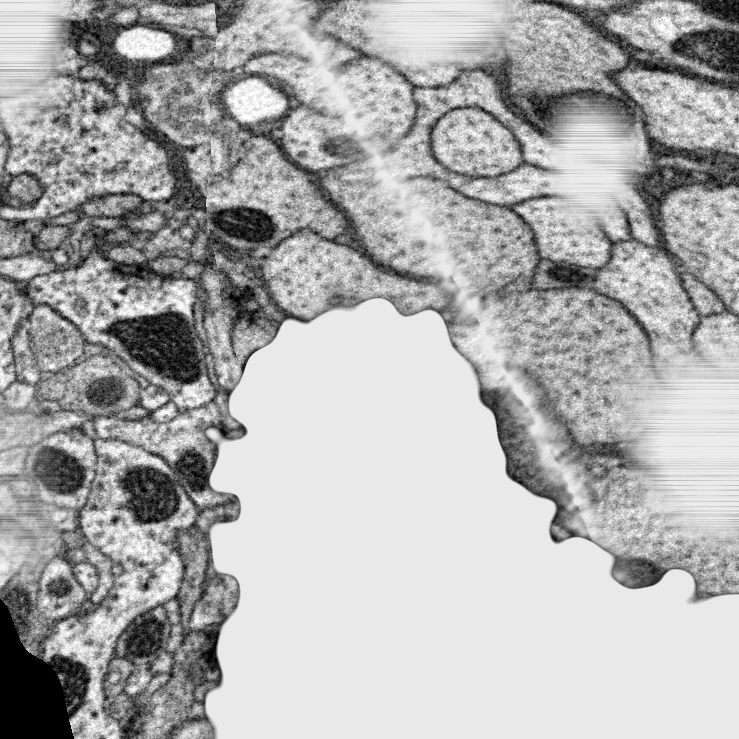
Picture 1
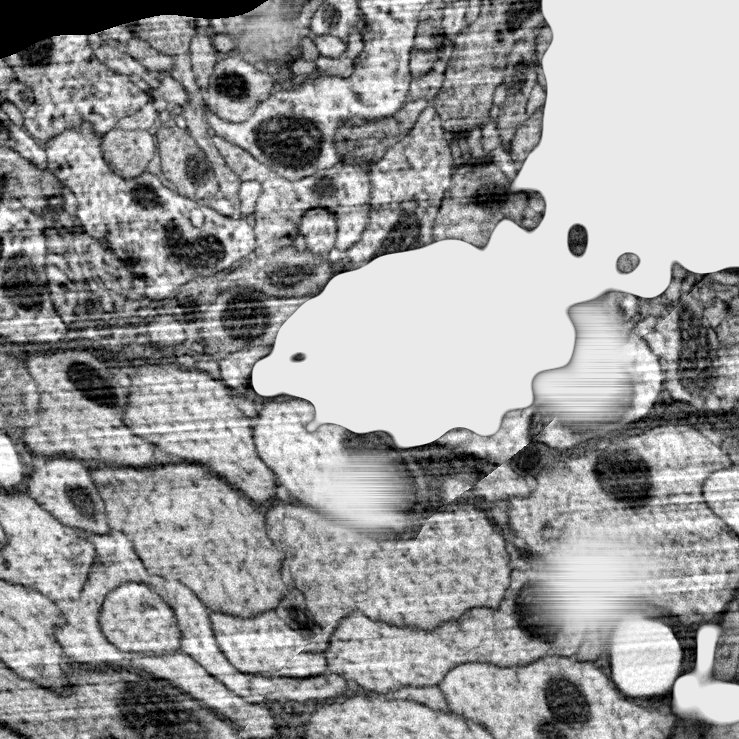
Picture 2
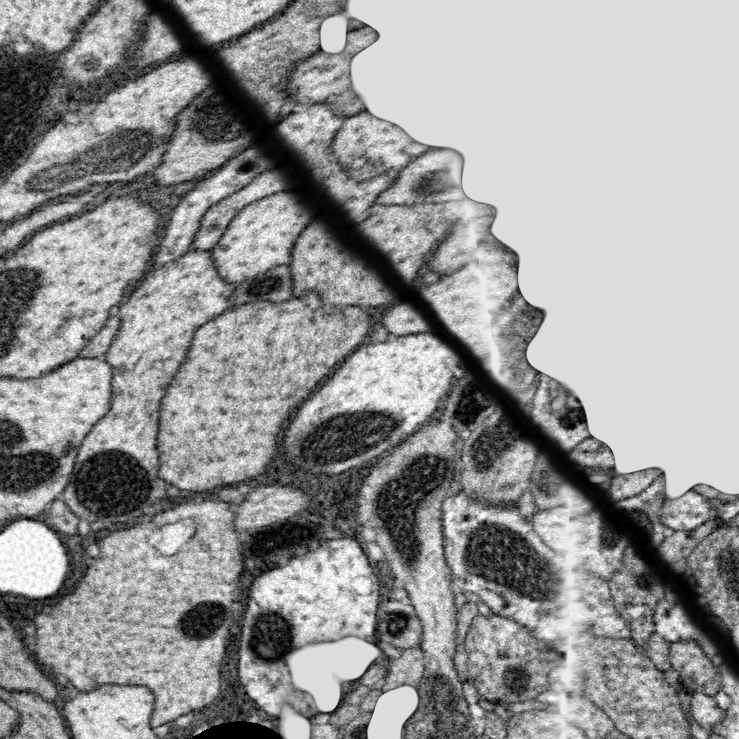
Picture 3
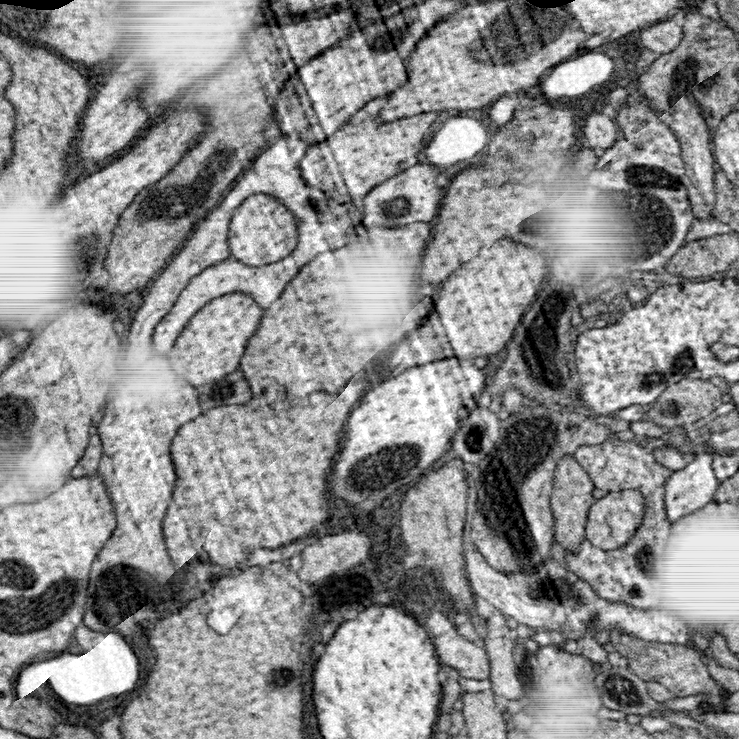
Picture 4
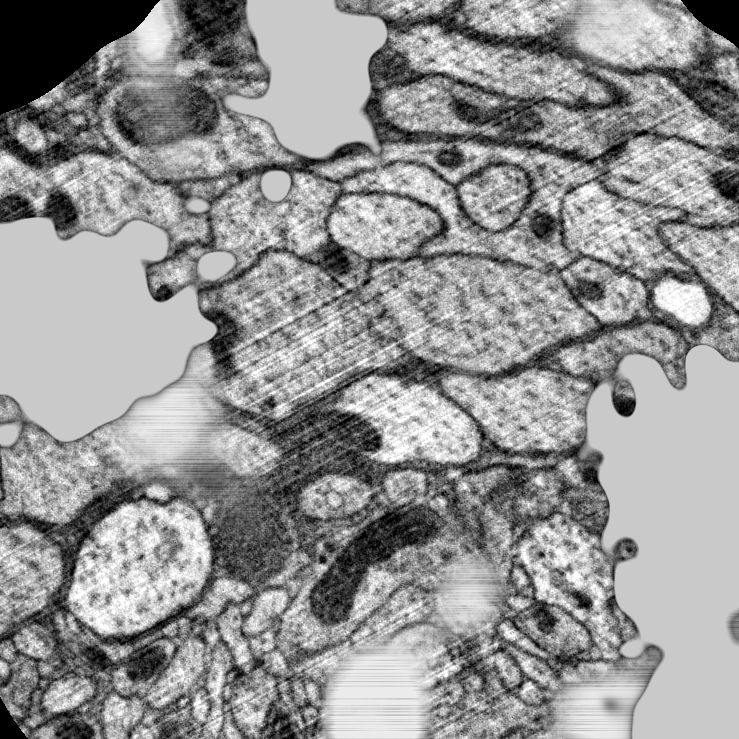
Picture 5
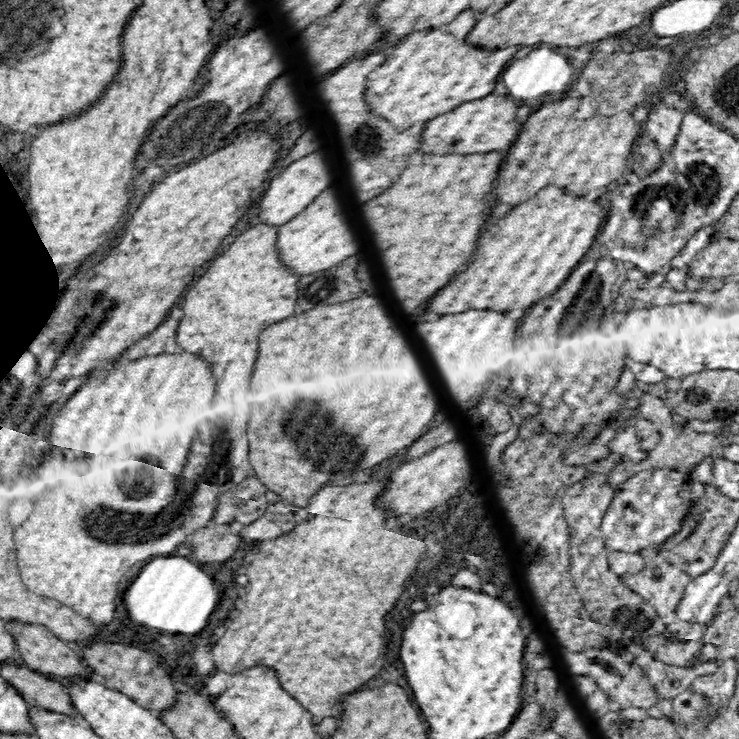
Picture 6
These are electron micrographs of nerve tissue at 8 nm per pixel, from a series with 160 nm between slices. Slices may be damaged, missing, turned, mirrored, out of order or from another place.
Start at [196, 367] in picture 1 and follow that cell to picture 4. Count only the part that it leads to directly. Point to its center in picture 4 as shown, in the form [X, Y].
[668, 338]

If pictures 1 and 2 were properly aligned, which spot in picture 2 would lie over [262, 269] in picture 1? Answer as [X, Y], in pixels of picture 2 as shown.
[154, 386]

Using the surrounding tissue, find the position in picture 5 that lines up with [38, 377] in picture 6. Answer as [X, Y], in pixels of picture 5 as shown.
[114, 124]

